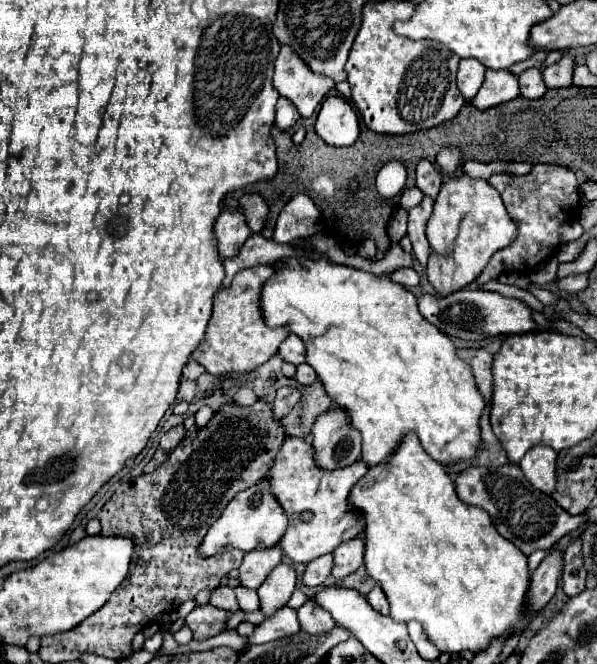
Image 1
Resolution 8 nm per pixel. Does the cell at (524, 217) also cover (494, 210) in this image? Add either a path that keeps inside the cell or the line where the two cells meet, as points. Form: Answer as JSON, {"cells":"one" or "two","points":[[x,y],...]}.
{"cells":"two","points":[[476,281],[488,265],[491,257],[497,251],[511,244],[517,234],[517,224],[510,218],[500,193],[489,183],[489,180]]}

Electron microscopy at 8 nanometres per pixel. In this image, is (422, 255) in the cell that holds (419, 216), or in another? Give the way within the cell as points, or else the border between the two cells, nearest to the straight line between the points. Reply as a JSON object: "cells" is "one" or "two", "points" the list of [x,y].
{"cells":"one","points":[[420,236]]}

